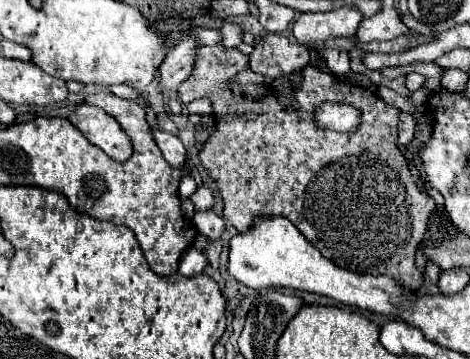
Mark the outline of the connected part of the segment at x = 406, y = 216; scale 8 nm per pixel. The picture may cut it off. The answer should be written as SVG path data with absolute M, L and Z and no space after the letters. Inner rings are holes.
M204 45L200 51L198 51L198 59L196 59L196 65L194 65L194 73L178 87L178 95L180 95L180 101L184 103L190 103L192 99L200 99L200 97L210 97L212 99L212 107L214 107L214 121L216 121L216 131L214 135L210 137L208 143L204 143L204 149L200 153L200 161L202 165L208 169L210 177L218 183L220 187L220 195L224 199L224 217L240 231L240 233L246 233L254 219L258 219L260 215L262 217L284 217L288 221L292 221L298 231L326 257L330 259L332 263L336 263L338 267L342 269L348 269L348 271L354 271L354 273L366 273L366 275L390 275L394 279L398 279L402 285L406 285L408 289L416 291L422 287L424 283L424 275L422 271L416 267L414 263L414 253L420 245L420 241L424 239L424 233L426 233L426 223L428 223L428 217L430 213L434 211L434 201L432 197L424 195L418 191L412 175L410 175L410 169L408 169L408 163L404 159L404 155L400 153L398 149L398 127L400 127L400 109L398 107L392 107L388 103L384 103L376 93L372 93L370 89L362 89L362 87L356 87L356 85L350 85L350 83L344 83L316 67L306 67L304 69L304 79L300 83L300 89L296 91L294 95L294 103L292 105L282 105L270 91L268 87L264 85L238 85L238 83L232 83L230 79L248 67L248 57L242 55L238 49L228 49L224 51L222 45ZM320 101L338 101L338 103L350 103L354 107L358 107L362 111L362 125L358 127L358 131L354 133L336 133L336 131L322 131L320 127L316 127L314 123L314 105L318 105Z

